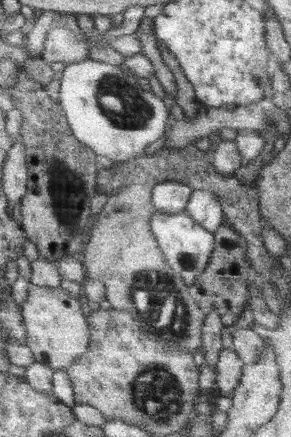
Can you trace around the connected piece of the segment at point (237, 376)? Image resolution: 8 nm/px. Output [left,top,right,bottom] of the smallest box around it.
[216,348,245,398]

